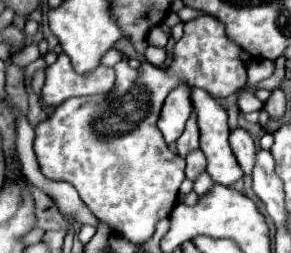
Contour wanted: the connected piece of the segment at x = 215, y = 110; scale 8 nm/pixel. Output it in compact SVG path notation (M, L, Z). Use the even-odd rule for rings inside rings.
M192 88L192 104L194 104L194 110L198 114L198 126L200 126L200 150L204 152L208 164L206 164L206 172L212 176L212 180L216 184L222 184L222 186L232 186L236 180L240 180L244 176L244 172L240 170L238 162L236 162L236 156L232 154L230 150L230 144L228 144L228 134L230 134L230 128L228 128L228 122L226 122L226 112L224 108L210 96L206 94L204 90L200 88Z

